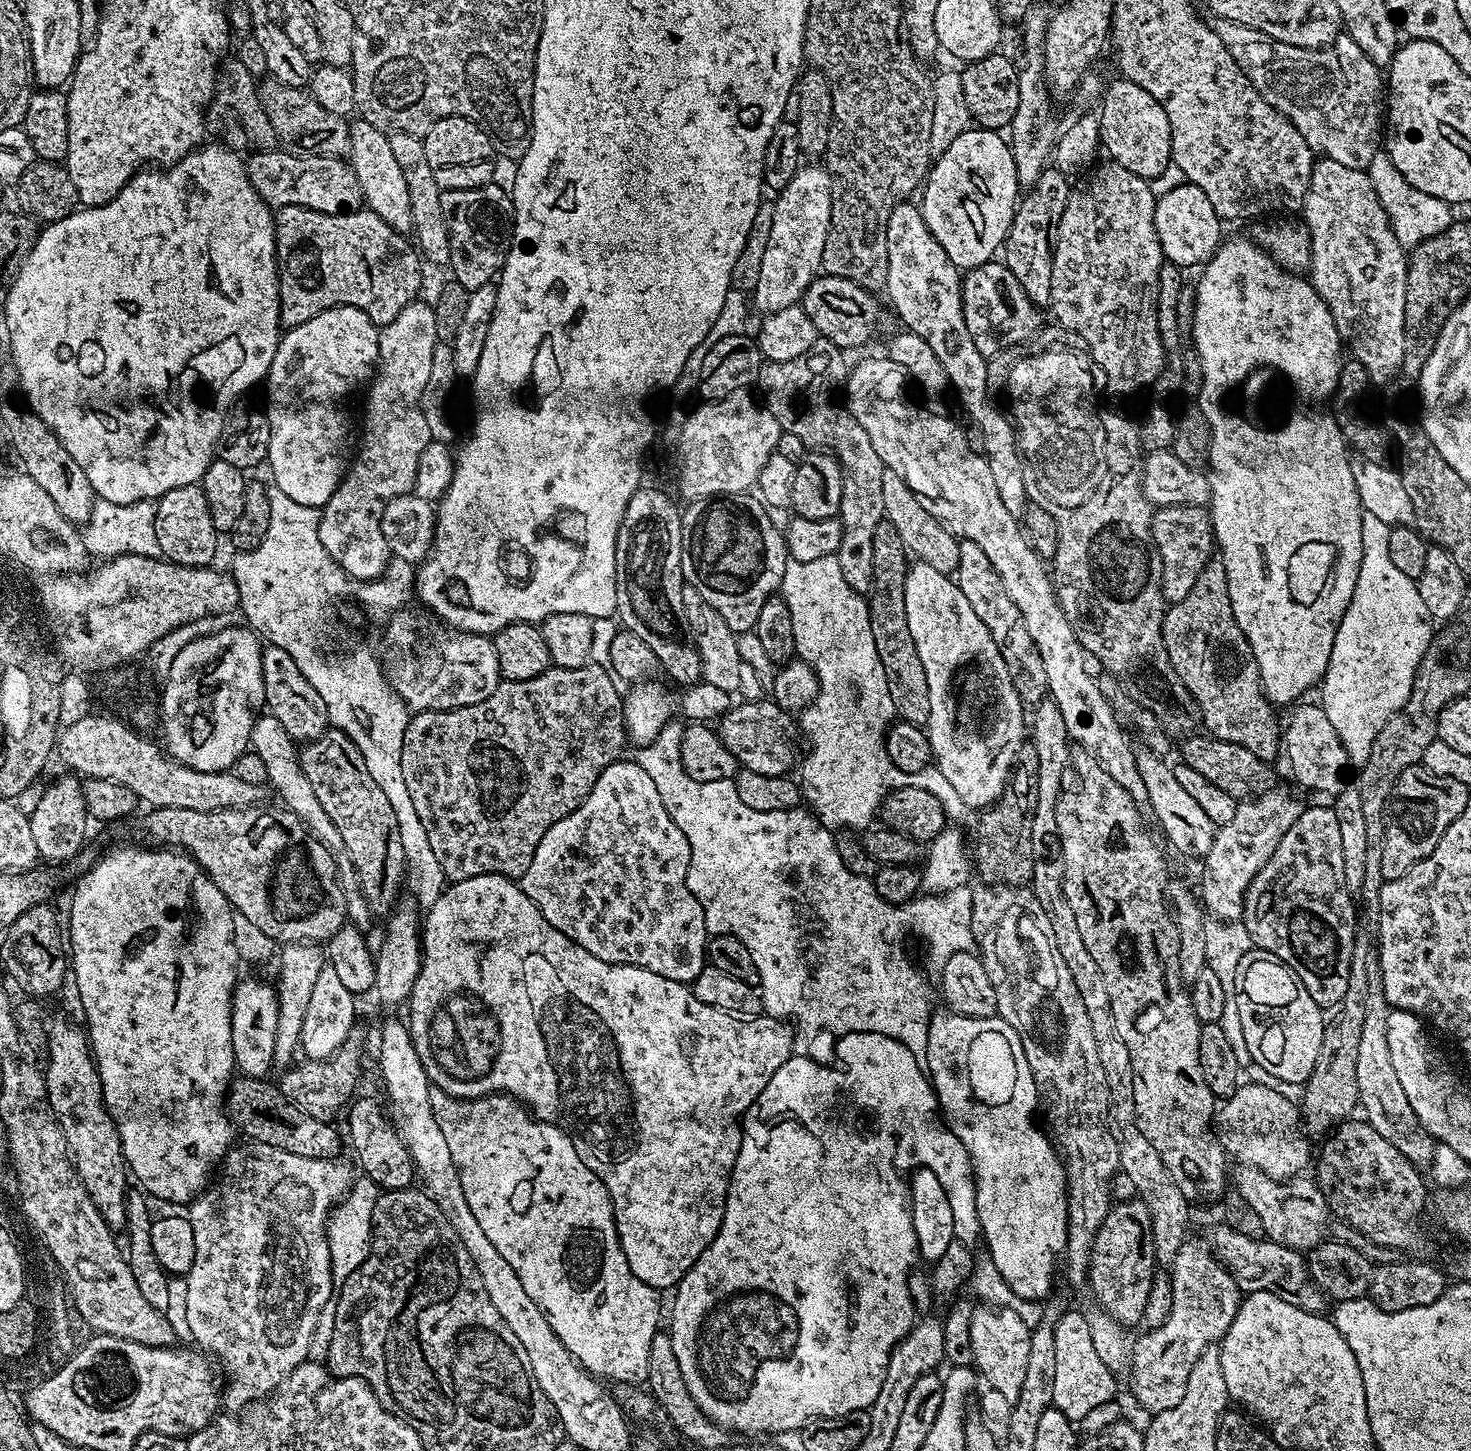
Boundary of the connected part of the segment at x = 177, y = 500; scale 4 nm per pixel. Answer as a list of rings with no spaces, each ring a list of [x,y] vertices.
[[[187,484],[170,490],[155,501],[157,516],[154,518],[163,559],[187,568],[206,568],[216,556],[218,533],[214,518],[210,518],[210,506],[206,506],[206,494],[200,484]]]

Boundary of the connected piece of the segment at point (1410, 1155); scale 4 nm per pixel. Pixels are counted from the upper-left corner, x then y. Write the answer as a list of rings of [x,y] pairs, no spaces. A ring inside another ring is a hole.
[[[1373,978],[1367,995],[1366,1018],[1363,1019],[1362,1039],[1359,1041],[1357,1062],[1357,1088],[1360,1091],[1359,1107],[1362,1112],[1364,1108],[1365,1114],[1363,1113],[1363,1115],[1369,1124],[1372,1124],[1374,1130],[1378,1130],[1378,1133],[1382,1134],[1386,1141],[1396,1146],[1412,1164],[1417,1166],[1431,1165],[1436,1159],[1438,1144],[1437,1141],[1433,1140],[1432,1135],[1418,1122],[1418,1118],[1410,1106],[1410,1098],[1406,1098],[1406,1090],[1402,1090],[1402,1082],[1398,1082],[1398,1074],[1394,1071],[1394,1062],[1390,1059],[1390,1046],[1386,1042],[1386,1022],[1388,1021],[1389,1011],[1390,1009],[1382,990],[1382,982],[1379,978]]]

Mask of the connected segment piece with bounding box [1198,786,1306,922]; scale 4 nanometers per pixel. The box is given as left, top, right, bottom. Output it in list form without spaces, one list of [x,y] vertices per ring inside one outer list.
[[[1276,787],[1241,799],[1234,810],[1234,818],[1217,827],[1216,837],[1206,857],[1208,877],[1201,882],[1200,888],[1198,884],[1198,896],[1203,907],[1217,920],[1236,922],[1243,917],[1245,890],[1258,870],[1262,870],[1270,854],[1274,854],[1278,842],[1282,842],[1282,834],[1298,822],[1300,813],[1306,807],[1305,801]]]

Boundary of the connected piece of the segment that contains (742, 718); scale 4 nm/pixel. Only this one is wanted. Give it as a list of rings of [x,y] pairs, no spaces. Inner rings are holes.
[[[771,698],[749,700],[740,702],[740,705],[737,703],[719,717],[718,731],[726,750],[734,754],[741,769],[758,774],[783,776],[793,771],[798,760],[796,744],[792,741],[794,720],[792,722],[788,716],[791,715]]]

